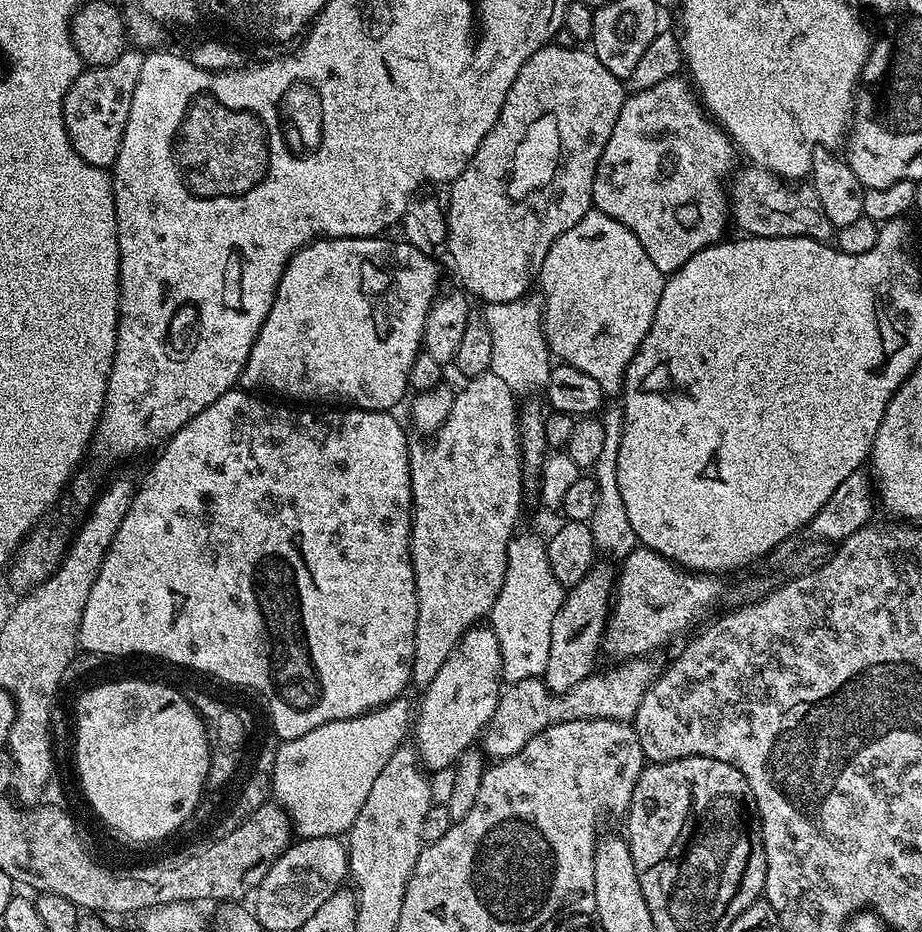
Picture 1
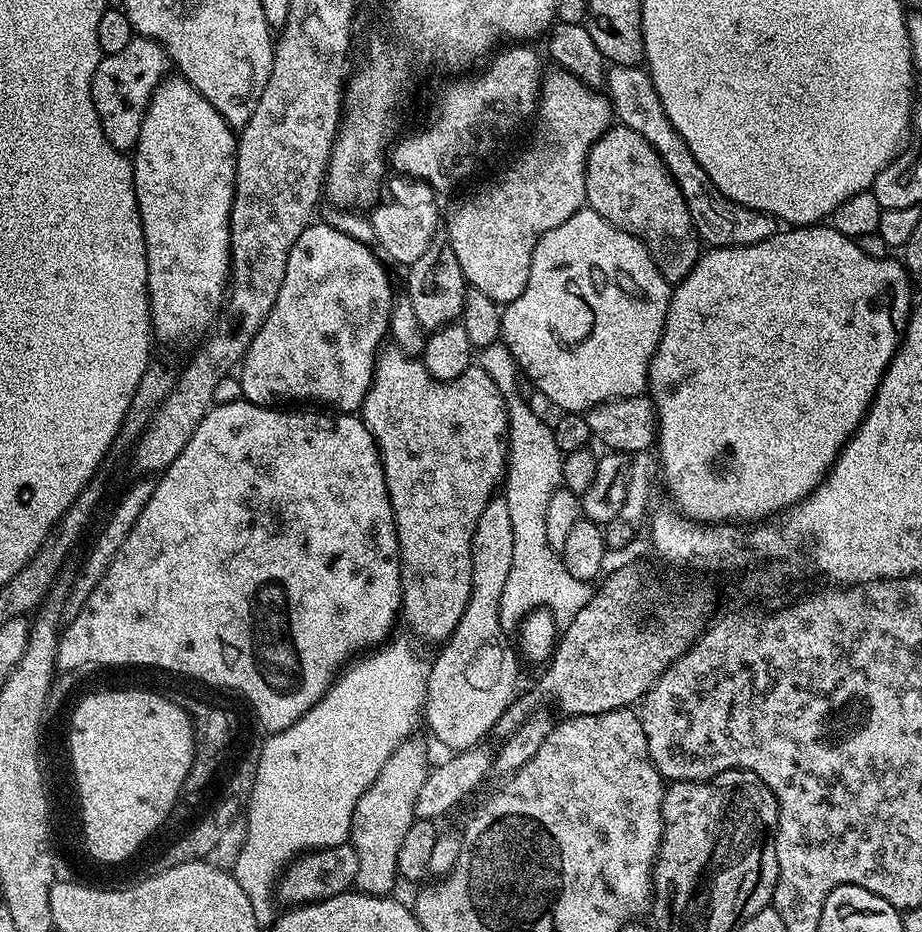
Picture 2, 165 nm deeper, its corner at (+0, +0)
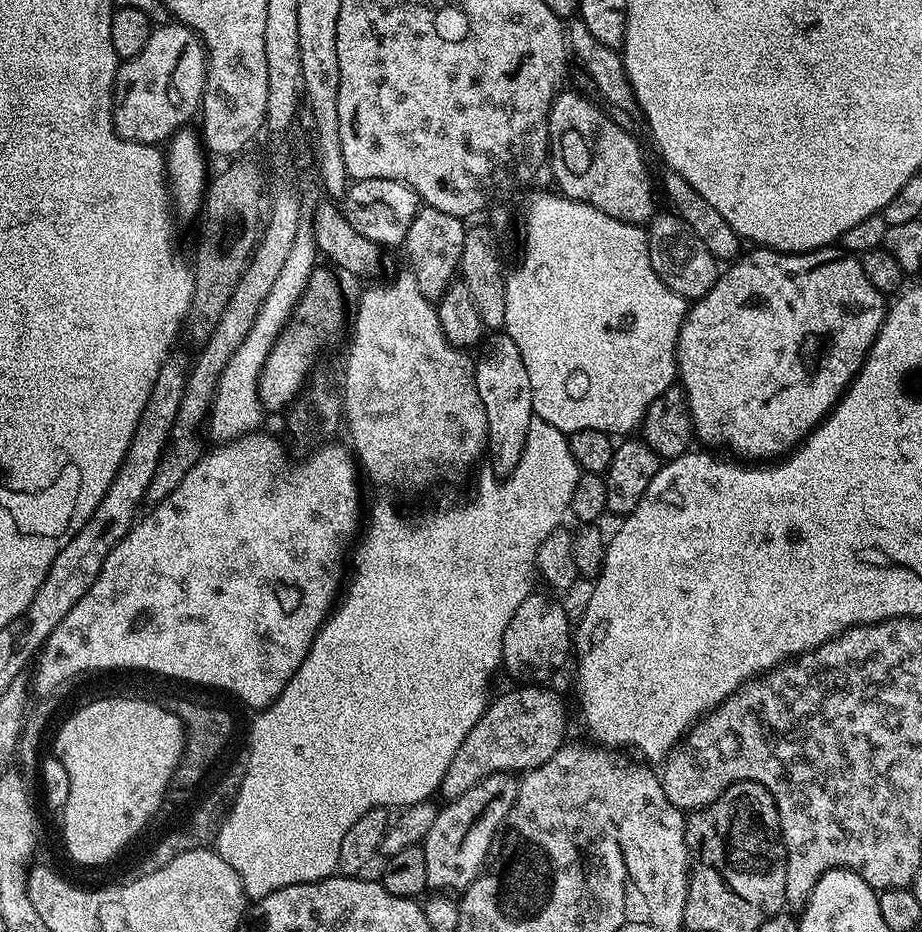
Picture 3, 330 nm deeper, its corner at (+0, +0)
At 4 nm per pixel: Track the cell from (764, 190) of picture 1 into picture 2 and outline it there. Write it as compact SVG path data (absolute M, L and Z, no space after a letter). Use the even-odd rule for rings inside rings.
M621 64L609 67L606 72L606 94L612 102L612 109L617 121L623 127L629 128L633 133L642 134L651 144L656 155L662 158L662 162L668 167L667 175L674 178L674 182L680 187L680 197L683 199L690 213L691 220L696 223L696 232L701 241L712 248L745 248L747 244L757 244L763 240L771 240L778 231L778 221L774 216L768 216L753 208L742 206L734 202L706 174L706 170L694 158L694 154L681 141L680 135L674 130L662 102L658 98L658 90L652 84L652 77L648 75L643 67L624 67Z

